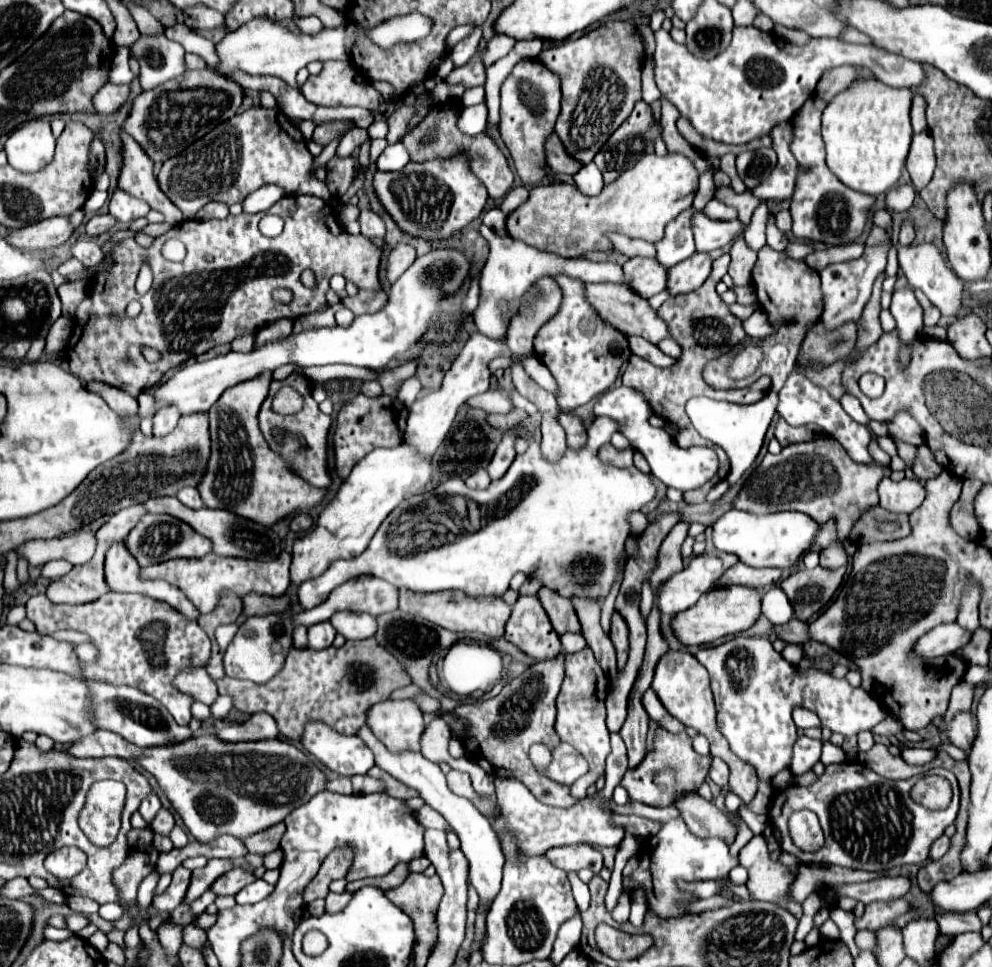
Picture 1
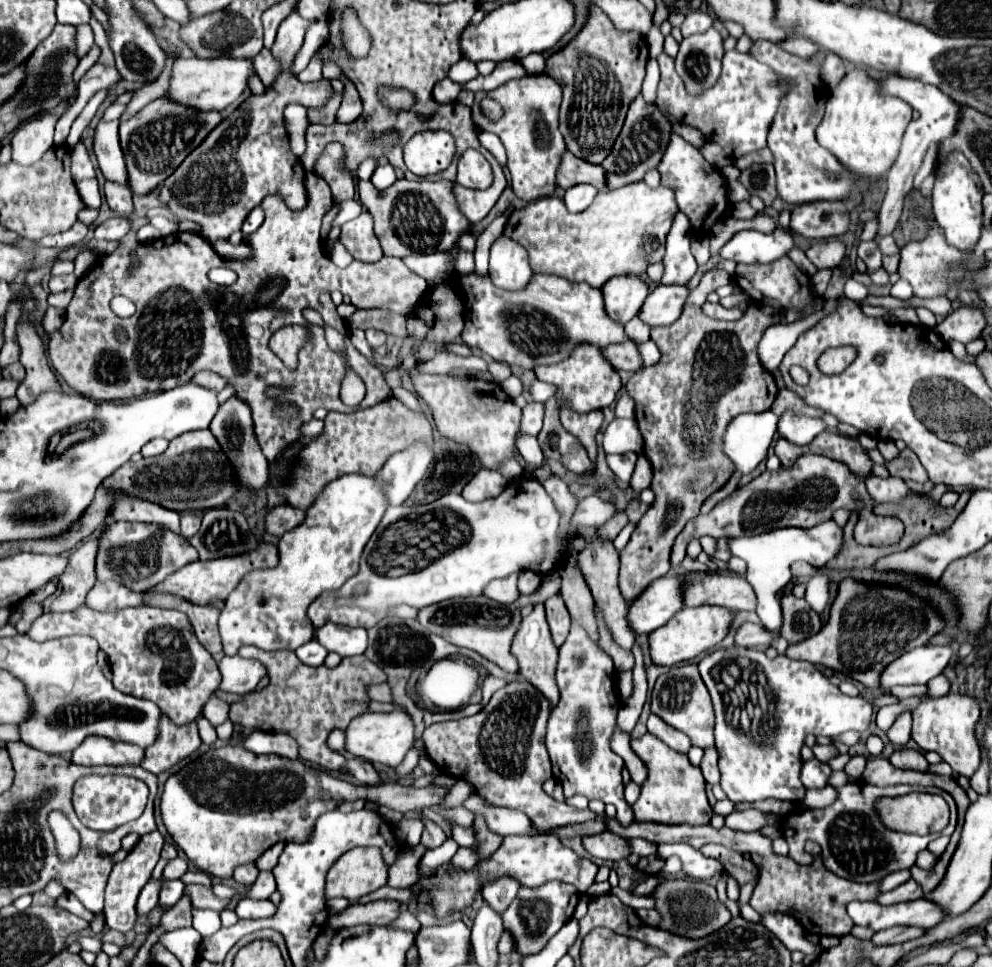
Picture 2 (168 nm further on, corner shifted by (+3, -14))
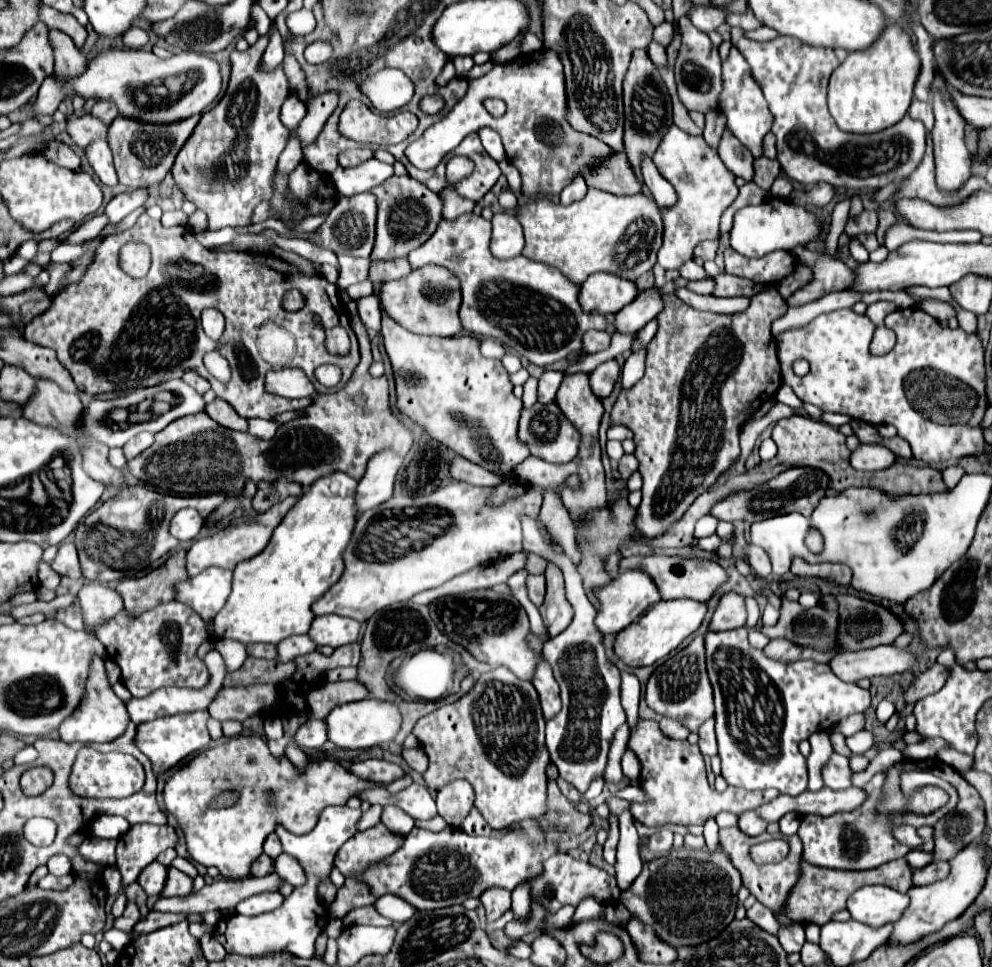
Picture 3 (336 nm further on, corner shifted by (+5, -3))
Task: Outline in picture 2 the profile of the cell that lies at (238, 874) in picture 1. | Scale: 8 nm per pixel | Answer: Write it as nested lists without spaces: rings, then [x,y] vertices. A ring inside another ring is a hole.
[[[192,884],[192,886],[186,886],[186,890],[190,892],[190,898],[192,898],[192,906],[194,908],[208,908],[208,910],[214,910],[214,912],[222,912],[232,902],[230,898],[218,898],[214,894],[214,888],[212,886]]]

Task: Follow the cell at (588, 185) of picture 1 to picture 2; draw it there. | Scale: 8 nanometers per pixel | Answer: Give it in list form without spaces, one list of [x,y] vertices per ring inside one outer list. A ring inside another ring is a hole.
[[[578,184],[578,186],[570,188],[570,190],[566,190],[566,194],[564,194],[566,208],[570,212],[582,212],[582,210],[586,210],[594,202],[596,194],[598,194],[598,190],[594,186]]]

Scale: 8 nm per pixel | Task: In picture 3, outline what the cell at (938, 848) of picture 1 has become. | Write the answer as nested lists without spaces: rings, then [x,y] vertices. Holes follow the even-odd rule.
[[[898,825],[898,827],[894,827],[892,835],[894,835],[894,839],[898,839],[900,843],[906,843],[908,847],[922,847],[920,835],[910,825]]]

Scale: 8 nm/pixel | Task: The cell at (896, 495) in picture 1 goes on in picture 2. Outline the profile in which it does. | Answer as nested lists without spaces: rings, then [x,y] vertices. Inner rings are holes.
[[[868,474],[866,488],[868,488],[870,496],[874,498],[874,502],[878,502],[878,504],[900,504],[902,500],[906,500],[912,494],[908,484],[896,476],[878,478],[874,474]]]

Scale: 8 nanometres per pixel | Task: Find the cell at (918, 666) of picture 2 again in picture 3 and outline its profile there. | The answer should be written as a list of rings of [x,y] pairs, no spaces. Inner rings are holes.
[[[880,645],[862,651],[842,651],[828,663],[832,673],[846,681],[856,683],[864,677],[872,679],[878,675],[894,675],[908,671],[916,661],[916,655],[906,649],[896,649],[894,645]]]

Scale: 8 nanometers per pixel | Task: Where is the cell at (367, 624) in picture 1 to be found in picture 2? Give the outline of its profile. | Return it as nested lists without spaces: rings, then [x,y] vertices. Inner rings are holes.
[[[326,622],[316,630],[316,640],[328,648],[328,652],[338,652],[340,656],[356,656],[364,654],[368,648],[368,634],[364,628],[338,626],[334,622]]]

